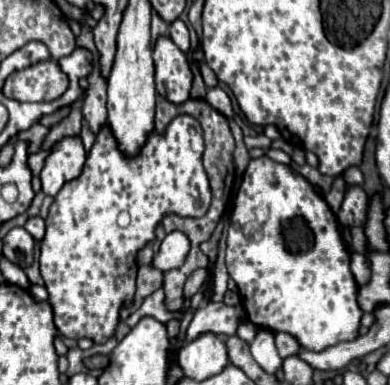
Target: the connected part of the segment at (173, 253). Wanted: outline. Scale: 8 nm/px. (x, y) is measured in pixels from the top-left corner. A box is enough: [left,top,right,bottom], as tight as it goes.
[153,232,189,272]

